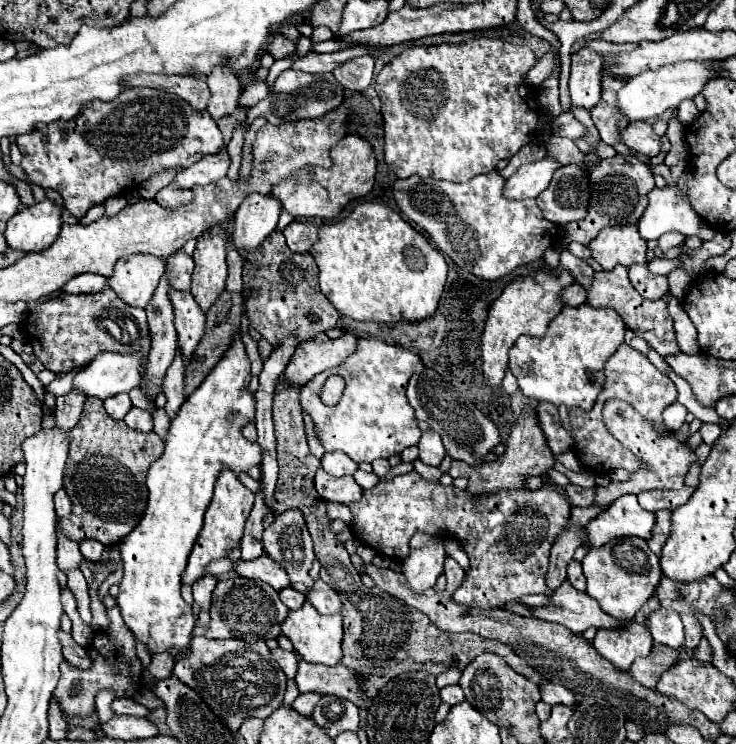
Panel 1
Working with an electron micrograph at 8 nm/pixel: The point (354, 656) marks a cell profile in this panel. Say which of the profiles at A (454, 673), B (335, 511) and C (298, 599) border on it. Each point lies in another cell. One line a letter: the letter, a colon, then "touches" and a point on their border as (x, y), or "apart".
A: touches (450, 666)
B: touches (326, 511)
C: apart

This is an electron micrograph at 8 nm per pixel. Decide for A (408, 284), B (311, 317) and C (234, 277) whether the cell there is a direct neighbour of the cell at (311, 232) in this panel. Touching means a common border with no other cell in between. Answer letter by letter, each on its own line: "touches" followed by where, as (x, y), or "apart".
A: touches (316, 241)
B: touches (289, 247)
C: apart

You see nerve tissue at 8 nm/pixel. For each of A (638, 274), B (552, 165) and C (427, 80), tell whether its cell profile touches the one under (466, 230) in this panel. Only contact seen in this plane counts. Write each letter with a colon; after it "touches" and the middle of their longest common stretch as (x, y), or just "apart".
A: apart
B: touches (514, 199)
C: touches (445, 179)

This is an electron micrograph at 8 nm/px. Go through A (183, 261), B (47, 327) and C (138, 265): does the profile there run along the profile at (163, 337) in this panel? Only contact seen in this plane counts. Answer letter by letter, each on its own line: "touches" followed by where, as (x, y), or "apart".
A: touches (169, 280)
B: touches (150, 341)
C: touches (155, 290)

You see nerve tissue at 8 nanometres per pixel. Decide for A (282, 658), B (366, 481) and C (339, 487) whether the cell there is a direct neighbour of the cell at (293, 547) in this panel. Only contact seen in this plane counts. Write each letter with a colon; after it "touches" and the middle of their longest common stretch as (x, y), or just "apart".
A: apart
B: apart
C: apart

